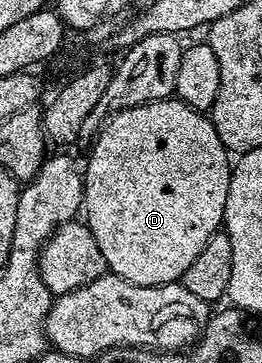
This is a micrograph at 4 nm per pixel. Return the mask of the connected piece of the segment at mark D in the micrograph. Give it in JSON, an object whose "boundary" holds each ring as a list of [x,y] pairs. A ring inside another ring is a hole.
{"boundary":[[[176,96],[139,104],[110,116],[93,139],[91,149],[93,151],[89,154],[89,163],[83,166],[83,218],[89,231],[95,236],[95,244],[99,244],[99,252],[103,252],[106,267],[123,280],[140,286],[162,286],[168,282],[180,282],[183,272],[191,268],[191,260],[195,260],[195,256],[203,252],[203,244],[207,244],[207,240],[211,240],[211,236],[222,229],[225,220],[231,158],[219,140],[219,132],[215,132],[212,117],[191,108]]]}

